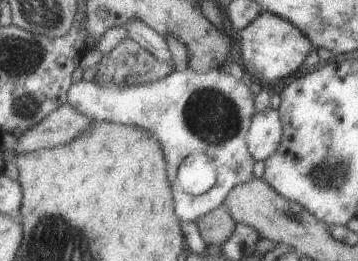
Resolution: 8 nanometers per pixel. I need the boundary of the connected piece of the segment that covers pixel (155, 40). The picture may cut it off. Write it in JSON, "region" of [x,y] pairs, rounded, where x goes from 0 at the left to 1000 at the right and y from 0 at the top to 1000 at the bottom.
{"region":[[[385,69],[355,80],[355,111],[360,111],[360,146],[419,192],[450,234],[478,234],[478,249],[489,249],[478,172],[447,119]]]}

